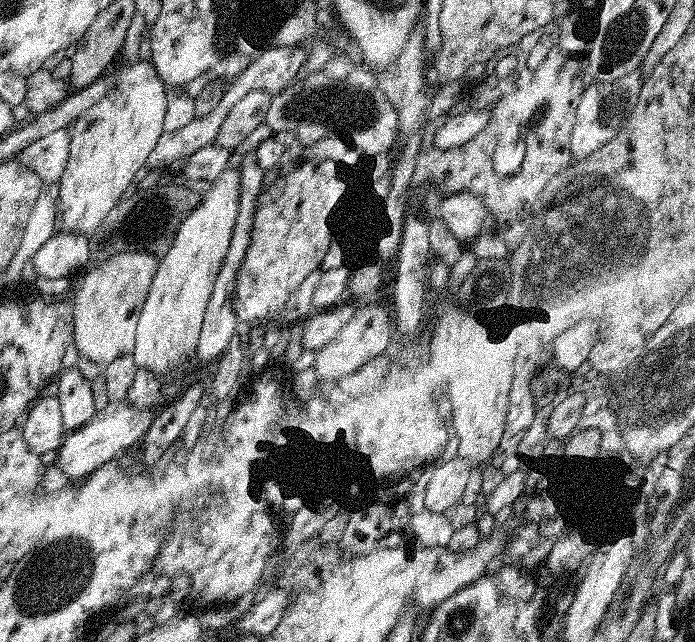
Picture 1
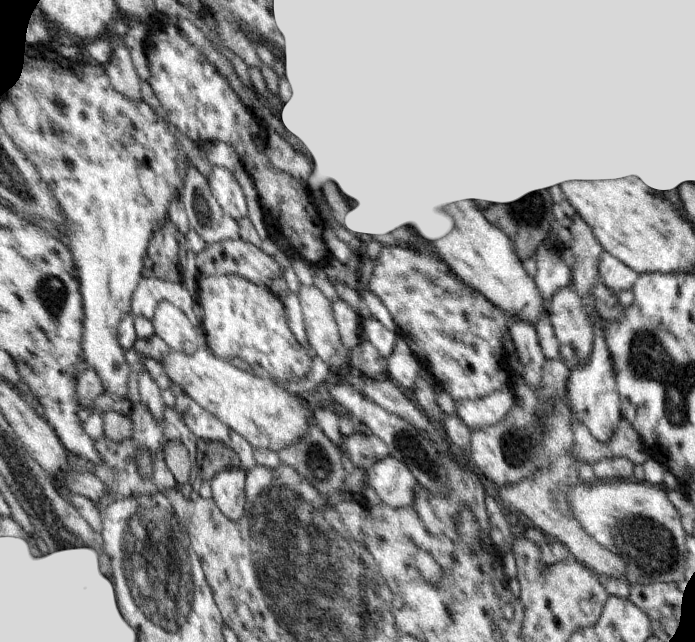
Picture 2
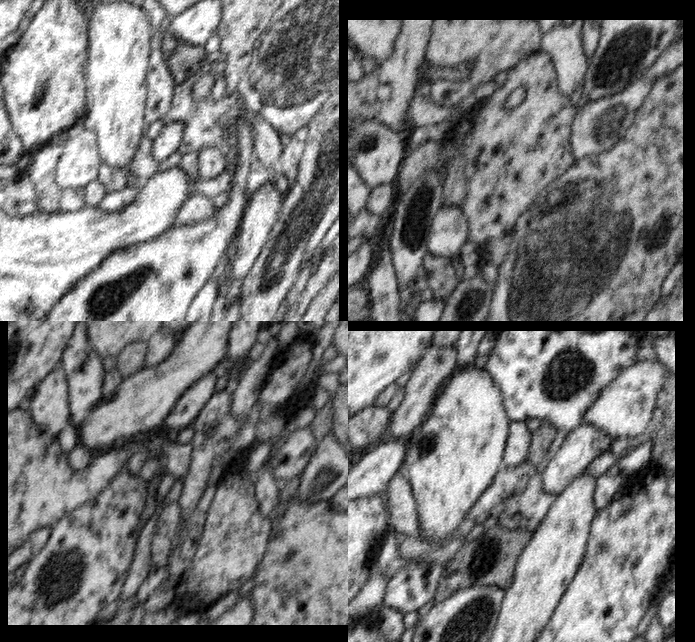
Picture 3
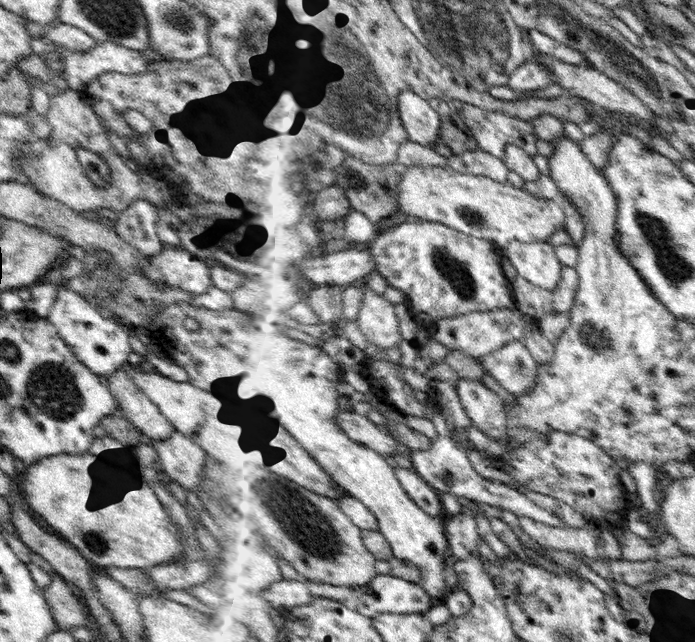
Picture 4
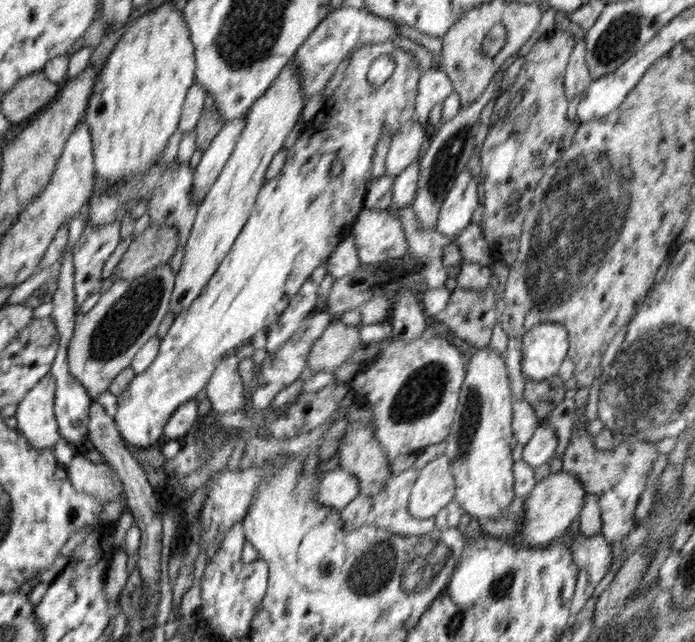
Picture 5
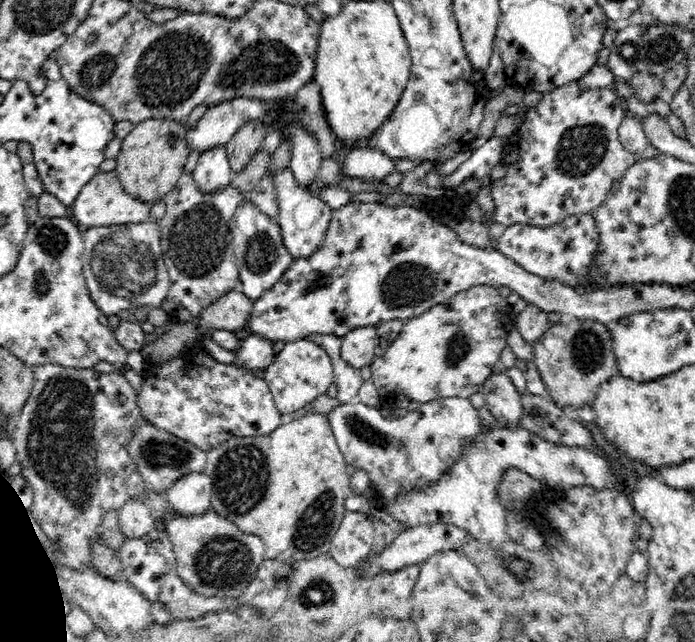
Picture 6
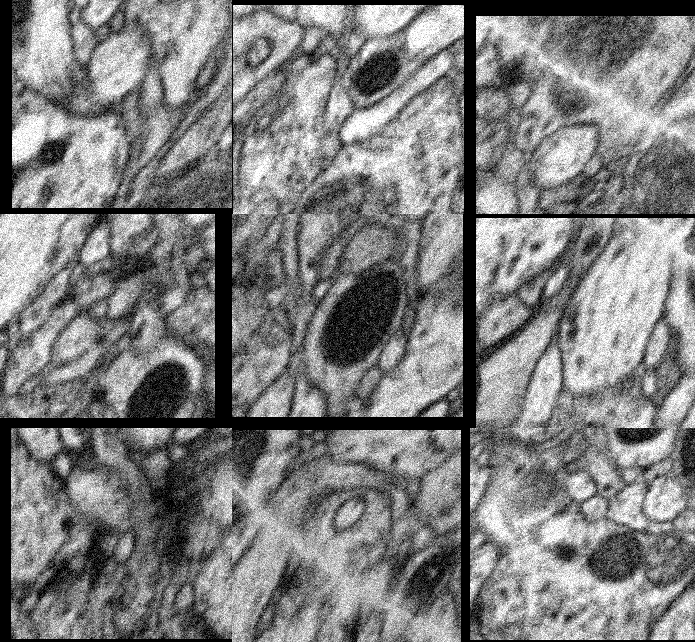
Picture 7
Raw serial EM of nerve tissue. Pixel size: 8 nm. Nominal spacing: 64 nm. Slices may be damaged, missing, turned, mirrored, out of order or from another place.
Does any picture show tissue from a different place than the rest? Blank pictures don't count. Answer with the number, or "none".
6

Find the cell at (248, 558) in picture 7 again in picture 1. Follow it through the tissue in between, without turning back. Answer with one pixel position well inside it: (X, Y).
(167, 334)

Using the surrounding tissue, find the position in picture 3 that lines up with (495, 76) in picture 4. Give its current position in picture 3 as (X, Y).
(256, 96)

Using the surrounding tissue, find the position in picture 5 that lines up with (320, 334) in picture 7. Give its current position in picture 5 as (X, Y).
(84, 339)

